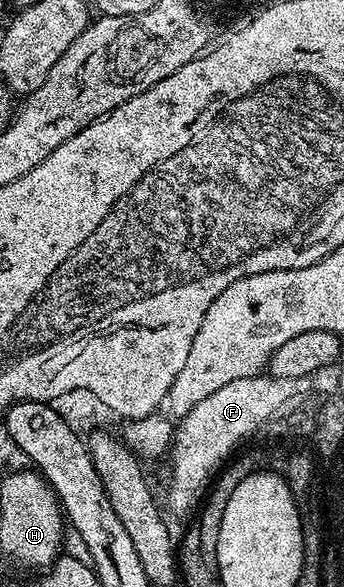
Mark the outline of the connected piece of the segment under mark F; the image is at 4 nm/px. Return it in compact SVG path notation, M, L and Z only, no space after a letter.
M260 375L233 379L225 383L225 387L213 391L213 395L201 399L189 415L182 417L173 433L173 444L169 449L171 482L167 485L168 507L175 513L183 513L195 500L198 502L205 493L201 487L203 477L225 461L228 449L239 440L239 436L252 429L255 422L263 421L280 402L287 400L292 391L292 380Z

